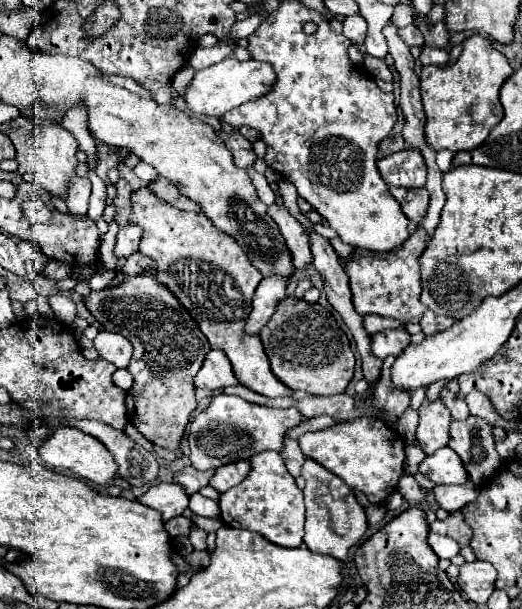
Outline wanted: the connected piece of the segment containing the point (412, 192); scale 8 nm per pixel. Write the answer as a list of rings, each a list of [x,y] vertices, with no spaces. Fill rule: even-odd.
[[[390,187],[390,193],[400,203],[404,215],[416,225],[418,219],[426,215],[428,205],[428,193],[426,189],[402,189],[402,187]]]

